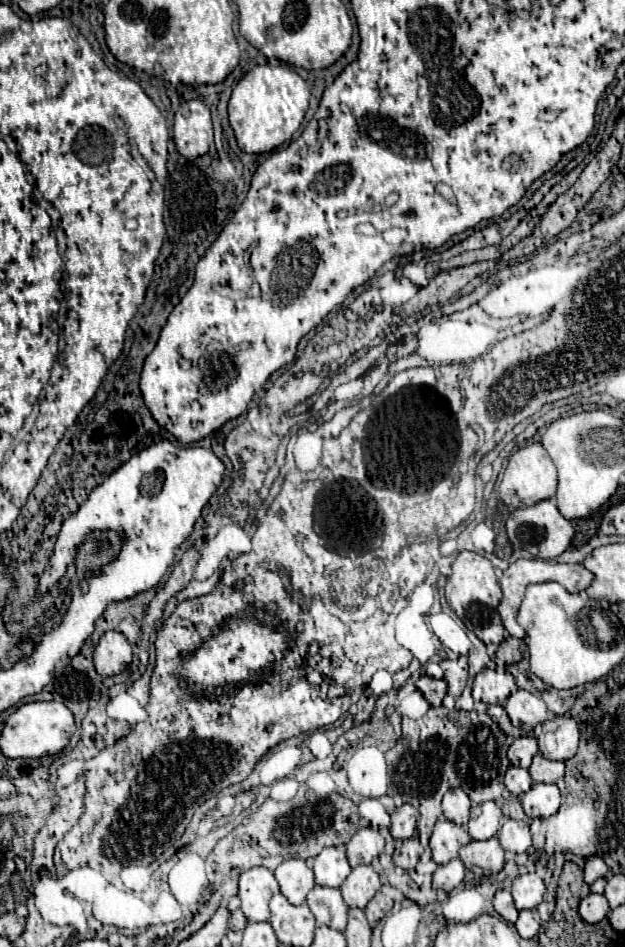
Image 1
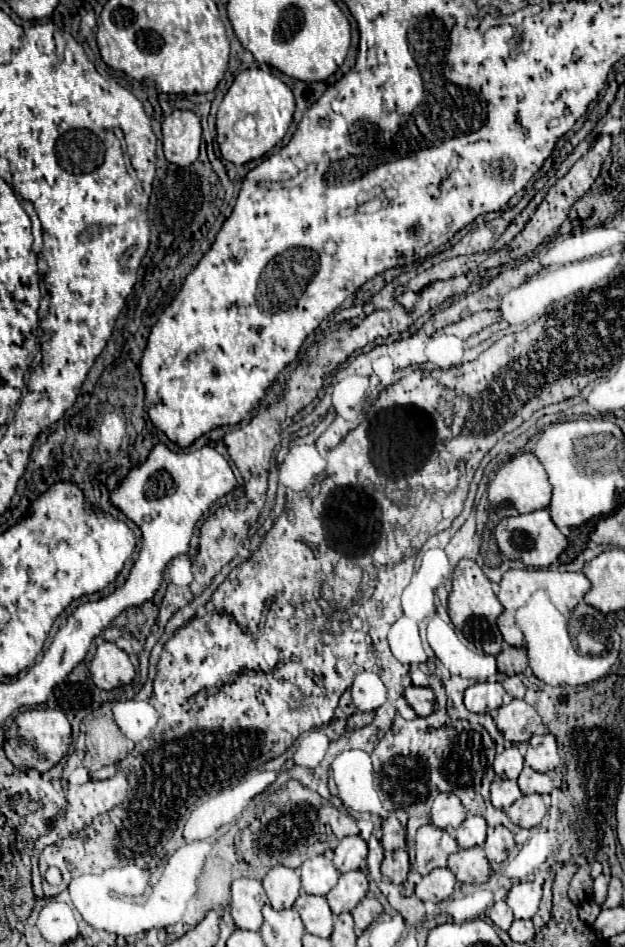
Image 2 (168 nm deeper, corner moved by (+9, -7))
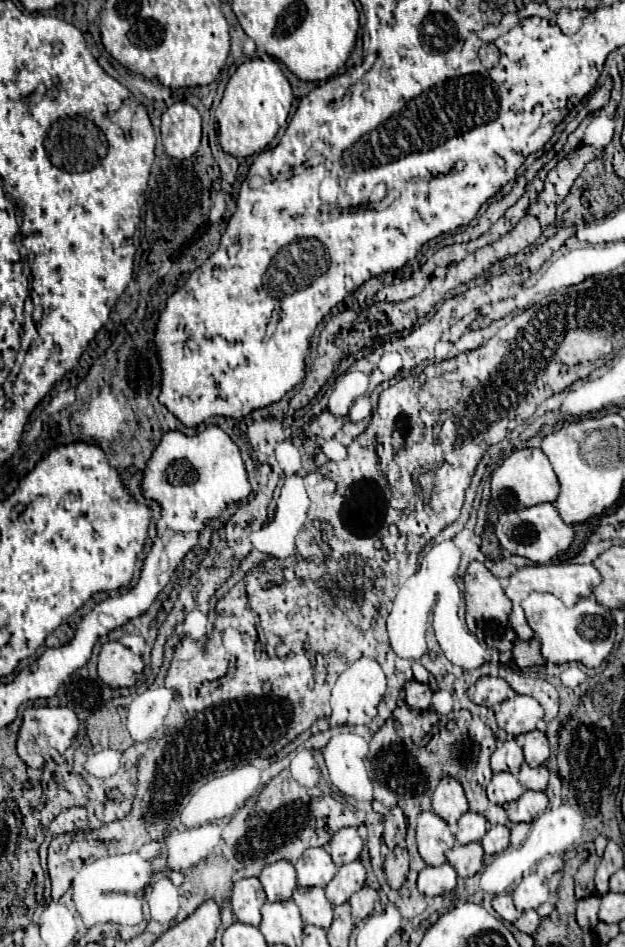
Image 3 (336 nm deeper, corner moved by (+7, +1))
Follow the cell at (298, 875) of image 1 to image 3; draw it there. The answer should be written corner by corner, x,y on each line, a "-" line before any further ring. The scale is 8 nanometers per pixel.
278,860
276,864
266,866
258,878
260,878
270,902
288,900
298,886
296,870
292,864
288,864
288,860

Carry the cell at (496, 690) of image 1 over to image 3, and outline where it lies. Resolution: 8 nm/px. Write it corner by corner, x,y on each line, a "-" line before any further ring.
482,676
476,680
476,684
470,688
470,700
474,704
482,704
492,708
494,704
500,704
510,694
510,686
502,678
494,676

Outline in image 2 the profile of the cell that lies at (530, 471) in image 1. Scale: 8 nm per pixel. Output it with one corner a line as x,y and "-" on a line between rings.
520,454
508,460
494,476
494,480
488,486
488,500
492,510
500,516
518,516
518,514
528,514
540,508
548,508
552,496
552,486
548,482
546,470
540,464
540,460
534,454

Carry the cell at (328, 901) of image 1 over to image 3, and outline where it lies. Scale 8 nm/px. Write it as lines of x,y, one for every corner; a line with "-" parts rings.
298,886
292,894
292,900
300,908
302,920
306,924
314,924
314,926
320,926
324,930
330,928
334,906
324,896
324,888
302,888
302,886

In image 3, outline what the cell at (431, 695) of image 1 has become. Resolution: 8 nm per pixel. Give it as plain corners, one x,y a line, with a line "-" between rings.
410,680
404,684
404,692
406,692
406,702
410,708
416,708
416,710
428,710
430,708
432,690
428,684

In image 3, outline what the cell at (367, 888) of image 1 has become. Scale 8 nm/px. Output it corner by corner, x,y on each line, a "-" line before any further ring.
360,860
344,864
338,868
338,874
326,886
326,898
332,904
344,904
350,900
352,892
358,892
364,886
364,880
366,880
366,870
360,864

